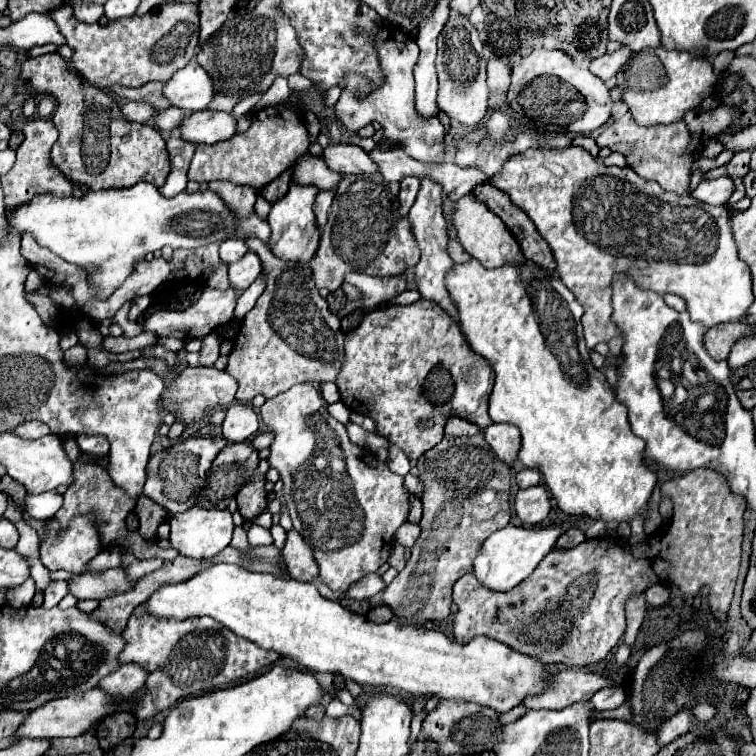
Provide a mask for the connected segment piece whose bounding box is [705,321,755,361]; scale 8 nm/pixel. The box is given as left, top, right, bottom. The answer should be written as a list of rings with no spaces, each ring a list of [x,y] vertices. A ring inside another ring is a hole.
[[[743,321],[719,323],[719,325],[711,327],[705,333],[705,349],[717,361],[727,359],[727,355],[729,355],[731,347],[735,345],[735,341],[739,341],[741,337],[749,337],[751,333],[755,333],[755,327],[749,325],[749,323],[743,323]]]

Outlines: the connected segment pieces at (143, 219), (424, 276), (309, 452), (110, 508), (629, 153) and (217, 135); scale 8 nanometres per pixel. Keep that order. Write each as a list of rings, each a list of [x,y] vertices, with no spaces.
[[[137,183],[133,187],[125,189],[99,189],[93,191],[89,189],[81,199],[77,197],[57,197],[49,191],[33,195],[27,203],[17,205],[15,209],[7,211],[7,227],[5,231],[11,233],[15,231],[19,237],[25,233],[33,235],[35,241],[41,247],[47,247],[55,255],[63,257],[69,263],[81,265],[87,271],[87,281],[91,287],[95,287],[95,299],[105,301],[129,275],[135,271],[135,265],[145,259],[147,253],[159,251],[163,245],[169,245],[171,249],[193,249],[207,245],[211,241],[219,241],[219,237],[241,237],[239,229],[235,229],[239,221],[231,217],[231,211],[223,205],[223,201],[213,193],[213,191],[197,191],[197,193],[179,193],[171,199],[165,199],[159,189],[151,183]]]
[[[421,179],[421,189],[419,195],[409,211],[411,217],[411,227],[415,233],[415,239],[421,249],[421,259],[413,269],[415,275],[415,287],[421,293],[423,299],[435,301],[441,309],[445,309],[453,319],[455,319],[455,309],[451,309],[451,299],[447,297],[447,289],[443,285],[443,273],[447,273],[447,265],[453,265],[451,257],[447,255],[447,223],[441,215],[441,189],[433,181]]]
[[[297,383],[289,391],[267,399],[261,407],[261,419],[273,433],[267,461],[279,471],[285,483],[283,497],[289,505],[293,527],[313,549],[313,557],[319,565],[319,579],[331,589],[345,591],[363,575],[375,573],[391,553],[395,529],[407,521],[409,493],[403,489],[403,477],[393,473],[387,463],[377,463],[365,449],[349,441],[345,425],[327,413],[321,391],[317,391],[313,383]]]
[[[75,437],[63,439],[63,449],[73,463],[73,483],[63,493],[63,507],[55,513],[53,519],[61,525],[61,529],[67,529],[71,519],[79,515],[93,515],[99,537],[101,537],[101,545],[113,543],[119,537],[119,529],[125,527],[125,517],[135,509],[135,501],[131,501],[131,497],[127,497],[119,487],[115,487],[115,483],[111,481],[111,477],[101,465],[93,467],[91,463],[83,463],[79,459],[79,447]]]
[[[631,113],[611,121],[595,139],[599,147],[609,147],[611,151],[619,151],[625,155],[627,165],[647,181],[657,181],[663,189],[685,193],[689,185],[689,169],[693,161],[699,157],[699,149],[691,143],[685,121],[669,123],[669,125],[651,125],[641,127],[635,123]]]
[[[205,109],[205,111],[193,113],[191,117],[187,117],[179,129],[185,141],[211,145],[215,141],[233,137],[237,133],[237,121],[231,113]]]

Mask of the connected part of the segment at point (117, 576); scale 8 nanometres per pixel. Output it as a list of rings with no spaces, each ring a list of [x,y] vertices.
[[[107,569],[101,573],[83,573],[69,581],[69,591],[77,599],[103,601],[129,591],[137,581],[129,581],[125,569]]]

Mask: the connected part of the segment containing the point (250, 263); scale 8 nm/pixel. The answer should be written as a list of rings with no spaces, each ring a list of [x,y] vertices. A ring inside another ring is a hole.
[[[249,251],[241,261],[229,265],[229,281],[231,287],[237,291],[245,291],[259,275],[261,275],[261,261],[253,251]]]

